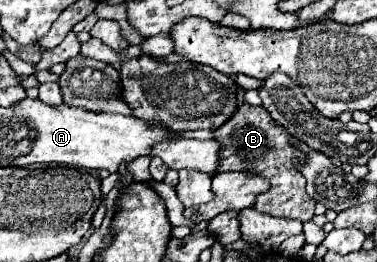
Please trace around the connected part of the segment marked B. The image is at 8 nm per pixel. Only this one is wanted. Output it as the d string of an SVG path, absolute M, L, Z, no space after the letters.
M243 104L239 112L227 120L221 128L215 130L215 140L223 144L221 152L221 164L217 172L227 170L247 170L253 174L261 174L271 182L269 192L257 196L255 210L275 216L275 218L295 218L301 222L307 222L313 218L315 200L305 192L305 178L299 170L293 166L293 156L303 158L305 154L289 146L289 132L271 120L265 108L253 108L249 104Z

